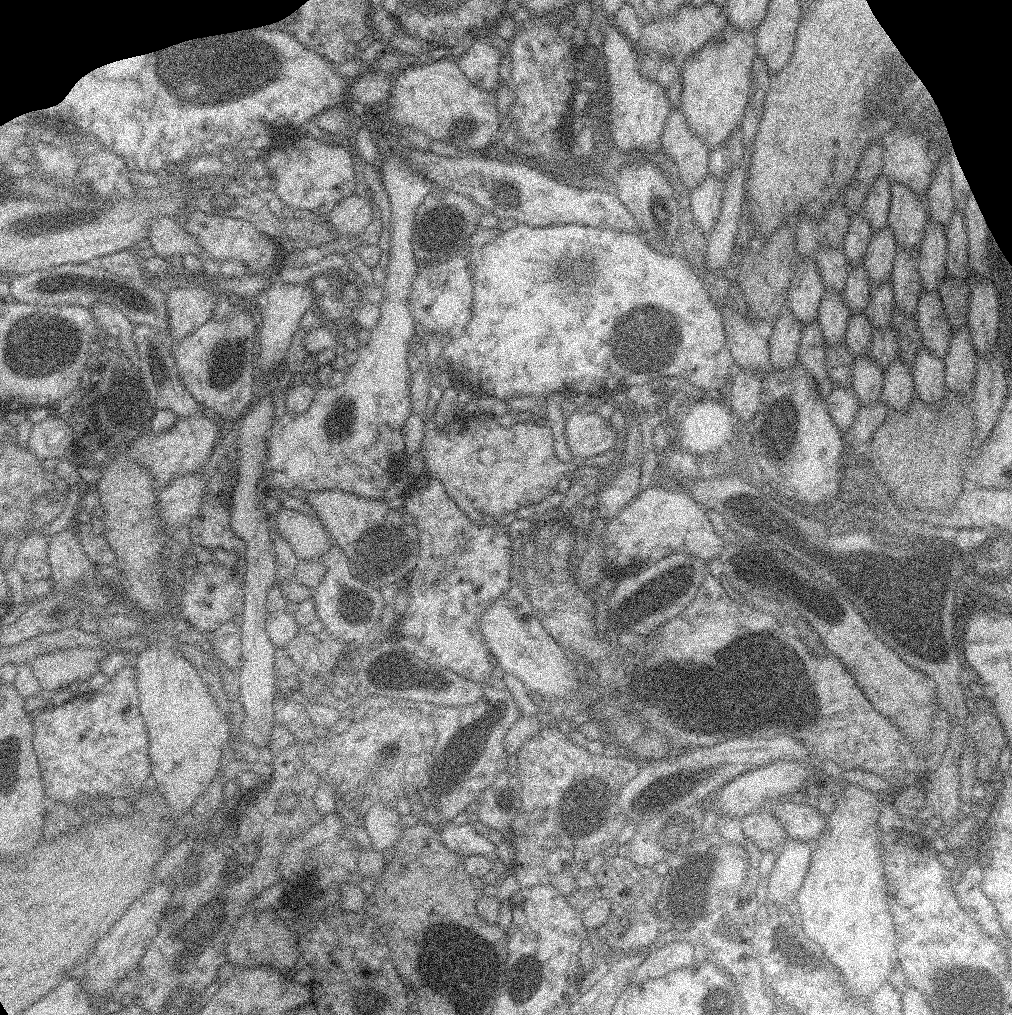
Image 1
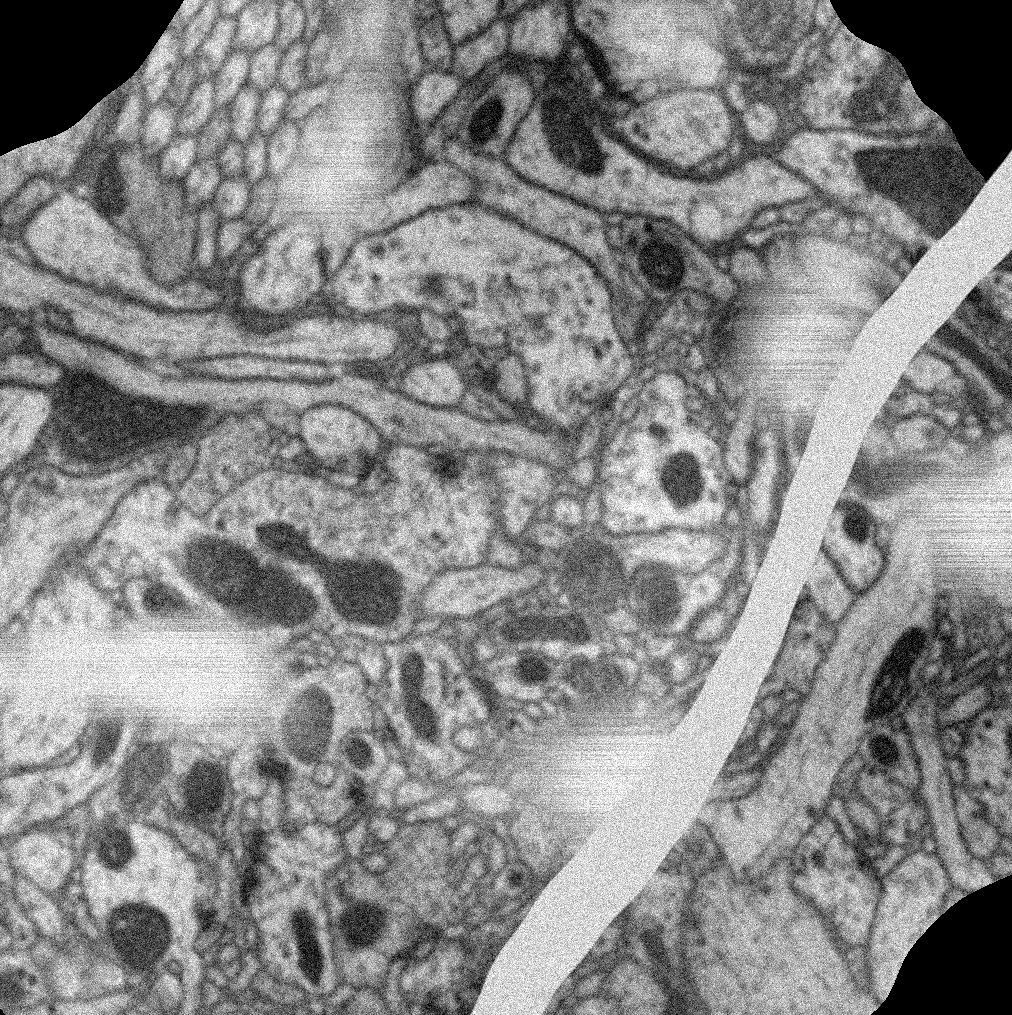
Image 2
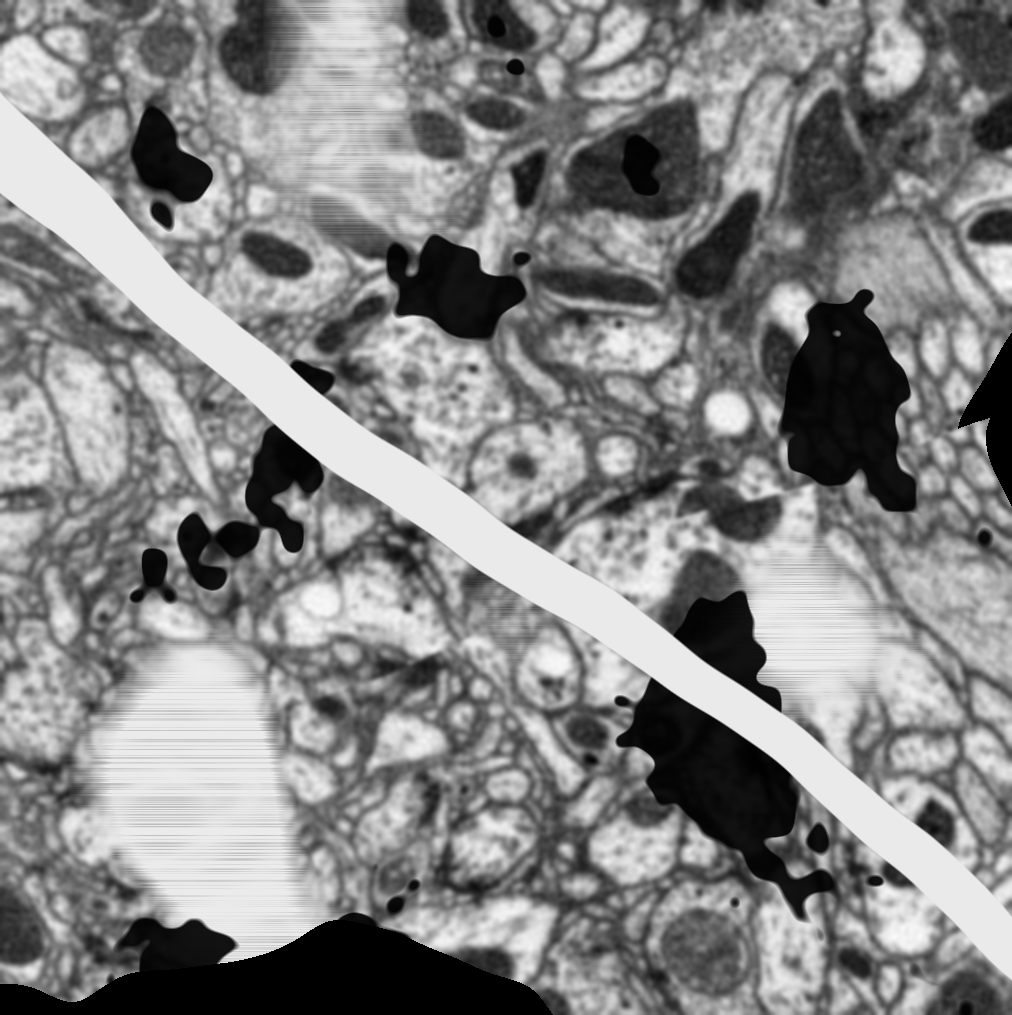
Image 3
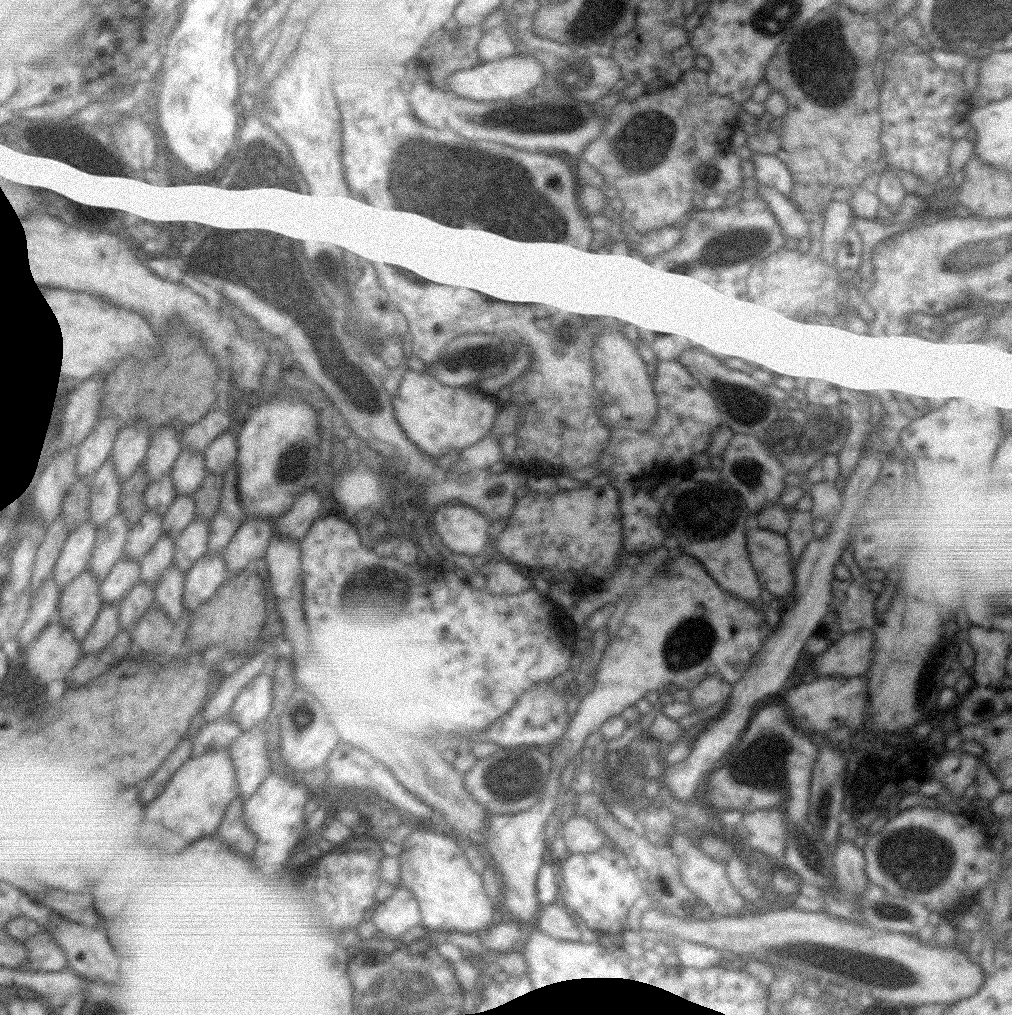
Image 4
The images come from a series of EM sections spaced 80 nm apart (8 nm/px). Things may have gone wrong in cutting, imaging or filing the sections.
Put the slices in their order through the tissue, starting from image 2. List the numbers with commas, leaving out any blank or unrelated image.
2, 4, 1, 3

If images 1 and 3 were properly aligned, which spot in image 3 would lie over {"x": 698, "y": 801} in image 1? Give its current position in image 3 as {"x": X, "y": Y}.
{"x": 536, "y": 96}

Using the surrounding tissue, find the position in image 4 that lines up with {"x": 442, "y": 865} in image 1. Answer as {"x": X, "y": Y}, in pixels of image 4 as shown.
{"x": 797, "y": 160}

